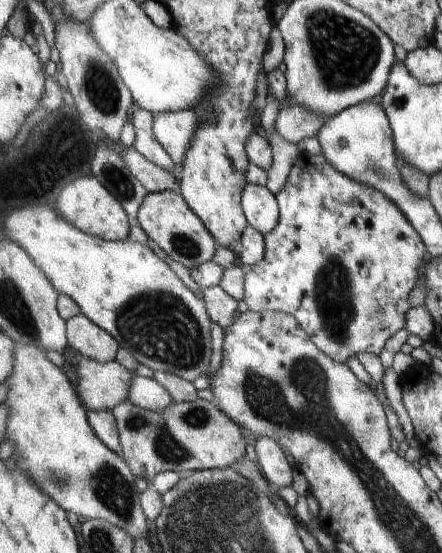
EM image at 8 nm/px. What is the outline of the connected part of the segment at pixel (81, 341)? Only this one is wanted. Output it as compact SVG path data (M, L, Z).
M82 313L66 321L66 338L70 347L99 363L114 361L120 349L108 332Z

